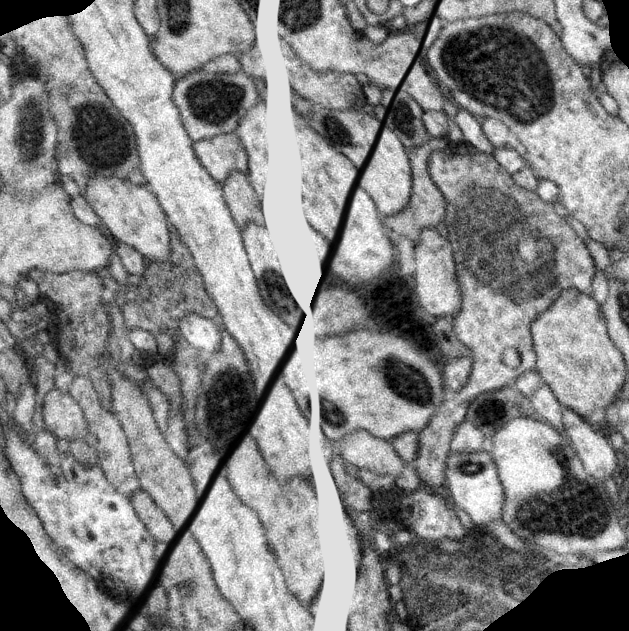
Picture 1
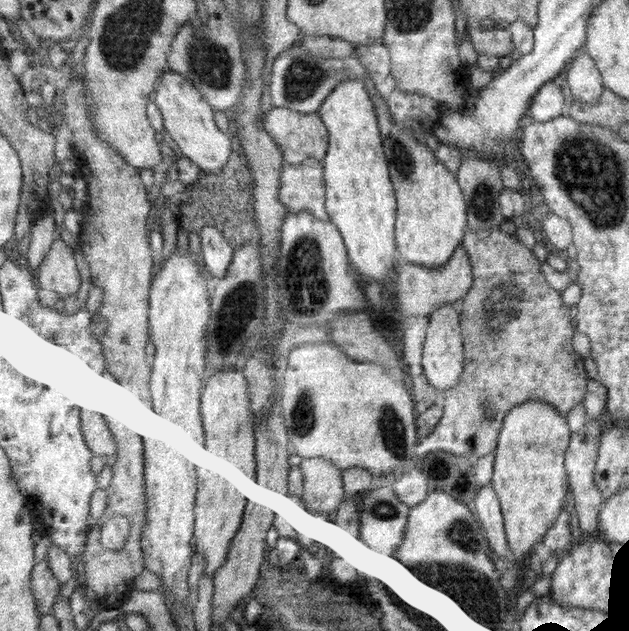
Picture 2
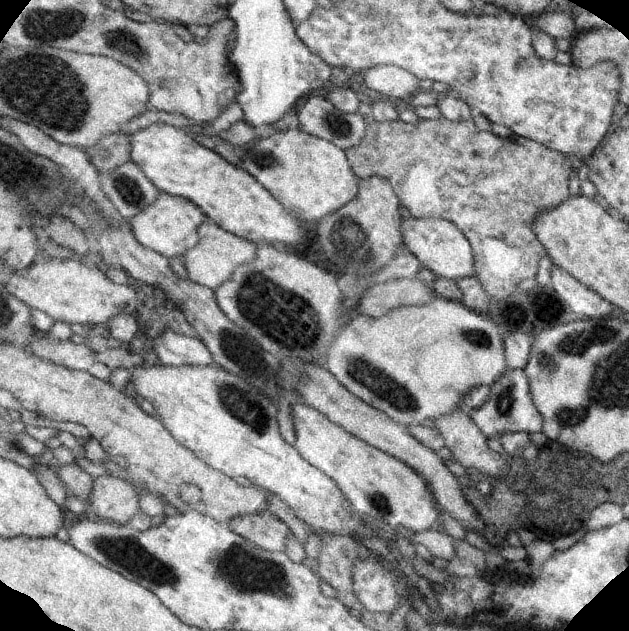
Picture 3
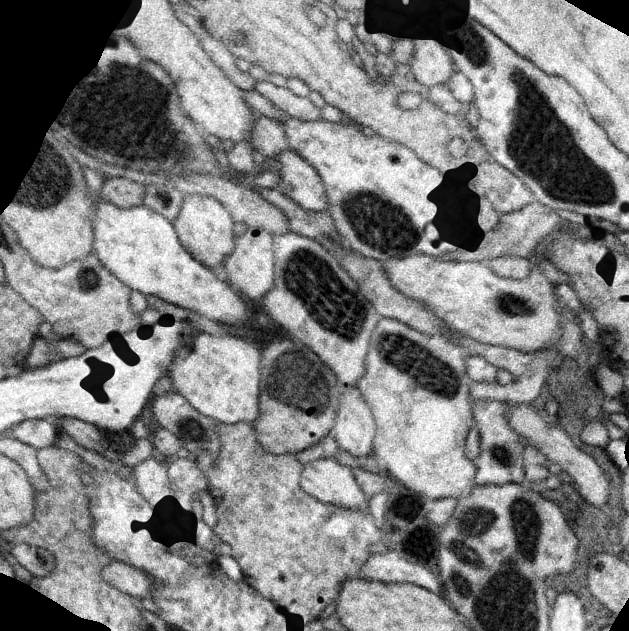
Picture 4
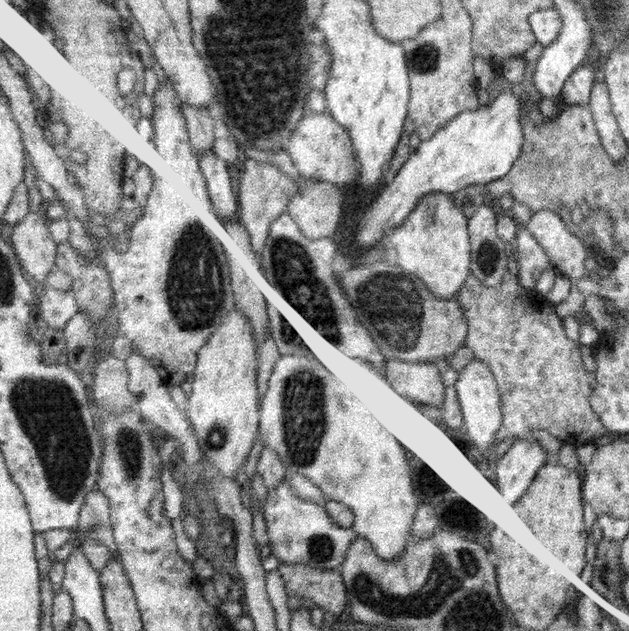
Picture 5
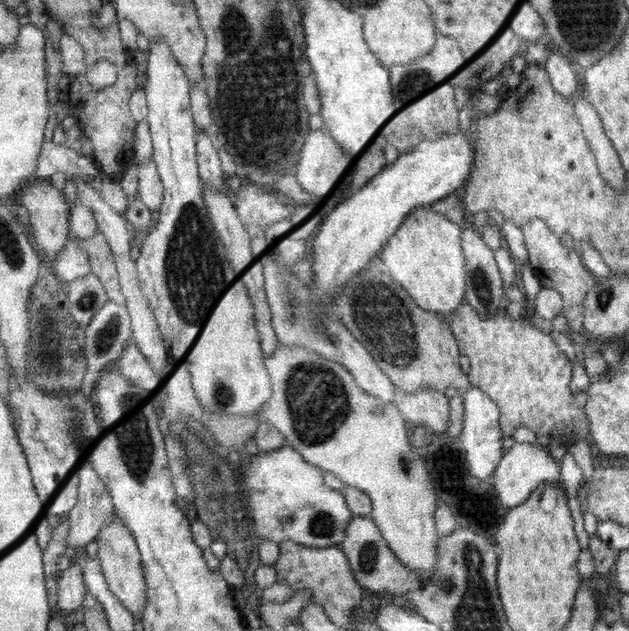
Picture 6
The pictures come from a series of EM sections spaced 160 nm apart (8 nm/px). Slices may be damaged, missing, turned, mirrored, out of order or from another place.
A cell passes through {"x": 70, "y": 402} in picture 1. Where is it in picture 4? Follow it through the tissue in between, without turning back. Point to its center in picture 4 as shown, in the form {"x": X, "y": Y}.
{"x": 430, "y": 64}

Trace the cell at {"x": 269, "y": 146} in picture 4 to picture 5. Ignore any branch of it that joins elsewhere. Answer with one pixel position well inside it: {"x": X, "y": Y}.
{"x": 201, "y": 124}

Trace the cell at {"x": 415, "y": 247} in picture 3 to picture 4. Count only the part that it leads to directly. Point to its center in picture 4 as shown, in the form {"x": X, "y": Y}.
{"x": 326, "y": 481}

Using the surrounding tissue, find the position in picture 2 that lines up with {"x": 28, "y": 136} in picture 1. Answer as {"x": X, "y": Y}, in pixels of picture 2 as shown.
{"x": 133, "y": 23}

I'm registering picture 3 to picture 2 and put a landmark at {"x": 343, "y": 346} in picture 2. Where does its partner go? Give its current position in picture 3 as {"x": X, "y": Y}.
{"x": 353, "y": 320}

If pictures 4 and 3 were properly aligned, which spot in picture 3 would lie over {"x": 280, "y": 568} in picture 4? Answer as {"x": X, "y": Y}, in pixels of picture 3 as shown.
{"x": 517, "y": 174}

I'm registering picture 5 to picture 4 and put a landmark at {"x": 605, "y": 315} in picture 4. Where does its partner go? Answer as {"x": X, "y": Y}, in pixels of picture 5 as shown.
{"x": 165, "y": 555}

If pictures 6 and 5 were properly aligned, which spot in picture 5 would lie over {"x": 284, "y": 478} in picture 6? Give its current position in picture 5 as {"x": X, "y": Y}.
{"x": 277, "y": 499}

